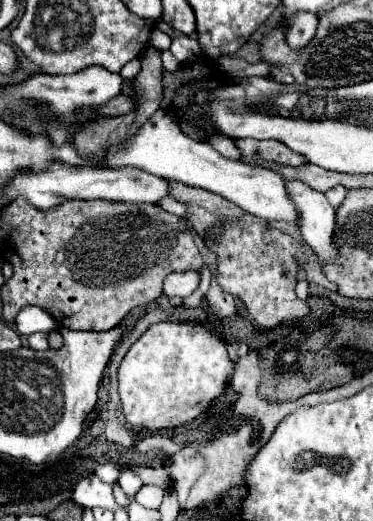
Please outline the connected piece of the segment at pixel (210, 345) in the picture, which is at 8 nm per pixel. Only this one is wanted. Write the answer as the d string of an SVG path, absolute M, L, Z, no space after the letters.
M154 323L130 349L128 353L124 355L120 367L118 367L118 393L120 393L120 399L122 399L122 407L124 407L124 413L128 417L128 423L136 429L150 429L150 431L158 431L158 429L172 429L172 427L178 427L182 423L188 423L192 419L196 419L222 391L224 387L228 385L232 377L232 359L228 357L228 351L226 351L226 343L216 335L212 333L206 325L200 325L200 323Z

